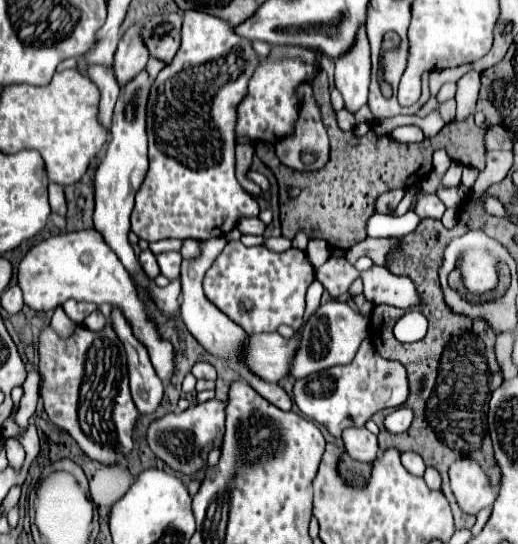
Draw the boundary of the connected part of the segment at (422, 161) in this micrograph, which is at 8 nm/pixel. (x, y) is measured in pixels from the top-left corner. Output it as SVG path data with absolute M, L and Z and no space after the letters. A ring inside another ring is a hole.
M318 70L310 82L316 104L320 104L320 114L324 116L324 126L328 128L330 136L330 158L324 168L316 172L296 172L280 160L276 160L274 144L256 144L258 158L268 164L279 184L279 207L282 236L294 238L296 232L302 232L308 238L322 238L330 244L330 248L348 250L356 242L364 240L366 234L366 220L374 214L374 200L394 188L412 188L420 184L432 168L432 154L438 148L444 148L452 160L462 162L466 166L474 166L478 170L486 164L486 150L484 150L484 134L482 130L474 128L474 116L464 122L450 122L446 124L434 138L422 140L420 144L396 144L390 138L376 138L368 132L364 138L354 138L352 132L342 132L336 126L336 116L330 106L330 90L328 90L328 76L324 70ZM290 188L300 188L298 198L286 196ZM320 198L320 200L318 200ZM308 230L308 232L306 232Z

